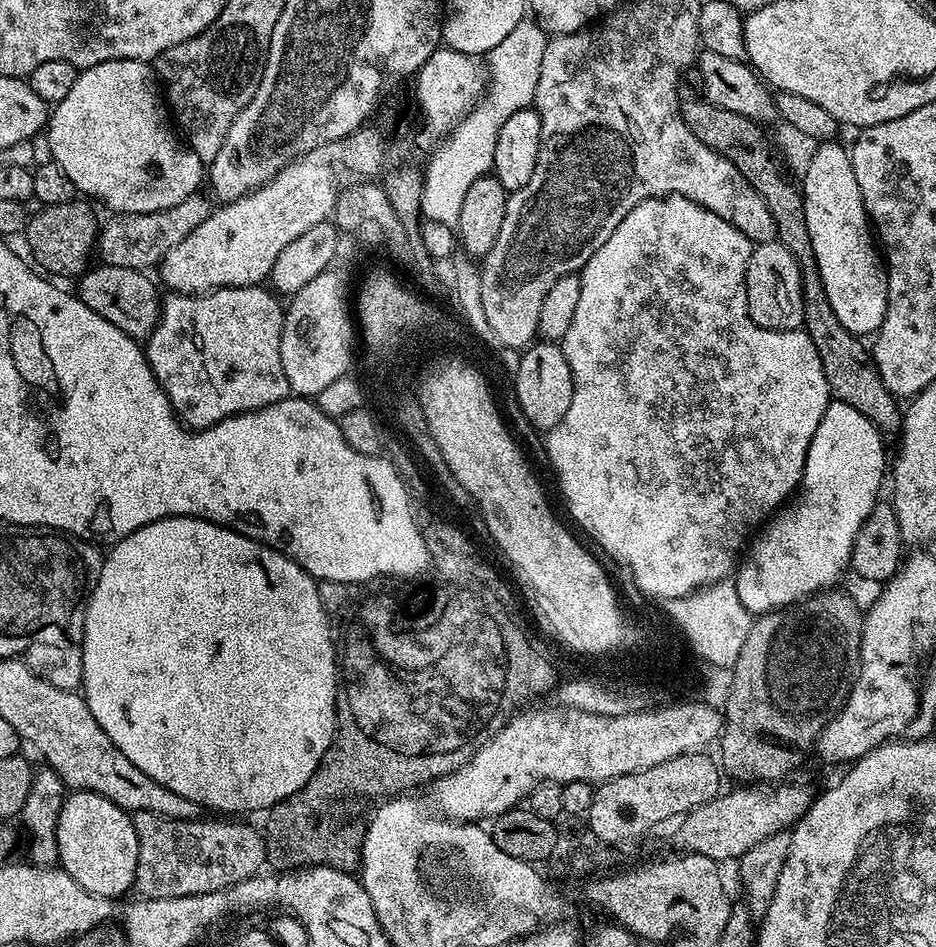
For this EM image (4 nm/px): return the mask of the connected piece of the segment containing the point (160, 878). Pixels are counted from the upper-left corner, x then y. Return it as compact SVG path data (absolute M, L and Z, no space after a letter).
M149 812L131 813L134 830L138 834L138 866L136 867L135 891L141 897L186 898L190 894L210 894L234 886L257 875L265 867L268 855L259 827L251 828L240 818L212 818L216 820L171 820Z

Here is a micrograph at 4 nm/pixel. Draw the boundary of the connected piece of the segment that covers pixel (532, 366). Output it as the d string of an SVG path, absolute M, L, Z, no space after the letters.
M536 342L523 349L521 356L524 357L516 368L516 400L521 414L541 430L558 426L566 410L570 410L570 398L574 394L570 362L566 362L563 347L556 342Z

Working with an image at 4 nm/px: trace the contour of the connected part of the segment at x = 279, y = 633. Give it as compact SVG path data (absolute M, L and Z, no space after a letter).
M167 516L134 530L134 534L116 541L107 549L102 574L98 574L98 582L88 598L87 606L86 618L84 619L84 638L78 645L82 654L82 678L84 679L82 695L84 701L90 706L90 714L94 714L98 726L102 726L102 730L106 730L110 742L114 742L114 746L118 746L118 750L122 750L122 754L126 754L126 758L130 758L130 762L134 762L134 766L138 766L138 770L142 770L142 774L150 774L150 778L154 778L154 782L162 782L162 786L166 786L166 790L174 790L174 794L182 794L182 798L190 798L190 802L198 802L201 809L213 808L216 811L213 813L216 814L244 814L240 812L260 811L263 813L265 810L273 808L278 802L290 798L290 794L302 790L306 786L306 782L310 782L310 778L318 770L326 750L332 745L332 740L336 736L338 648L334 643L334 632L330 627L329 613L322 610L322 601L318 598L317 581L288 553L280 552L257 540L251 540L248 536L238 534L233 528L226 528L222 524L212 524L209 520L199 520L197 516Z

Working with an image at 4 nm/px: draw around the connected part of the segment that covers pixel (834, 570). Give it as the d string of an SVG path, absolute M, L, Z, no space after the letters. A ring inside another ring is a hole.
M835 400L829 403L826 414L818 424L818 430L814 430L814 438L810 438L804 476L800 480L800 487L794 499L787 506L781 507L755 533L735 569L734 583L738 598L748 612L775 612L778 608L798 604L839 585L836 583L839 582L840 575L849 571L852 562L854 538L858 538L862 522L866 522L870 510L881 499L880 487L883 484L885 487L886 484L883 438L885 439L880 429L856 408Z

